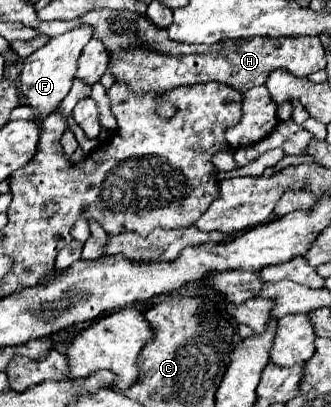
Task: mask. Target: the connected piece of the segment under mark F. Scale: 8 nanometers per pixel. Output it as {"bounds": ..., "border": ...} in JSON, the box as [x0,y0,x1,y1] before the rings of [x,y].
{"bounds":[20,26,90,120],"border":[[[78,26],[66,34],[52,38],[46,46],[42,46],[40,50],[36,50],[24,60],[22,74],[20,74],[20,82],[22,82],[20,92],[26,98],[24,104],[32,108],[34,120],[44,120],[46,116],[50,116],[60,106],[60,102],[66,98],[74,82],[76,62],[80,58],[82,48],[88,42],[90,42],[90,26]]]}

